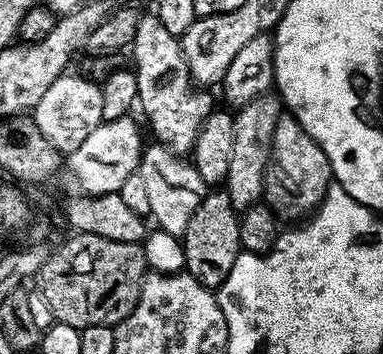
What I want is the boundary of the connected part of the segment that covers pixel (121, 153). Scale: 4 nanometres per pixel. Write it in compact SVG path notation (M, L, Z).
M129 115L113 121L101 121L73 153L67 154L66 169L72 172L81 194L119 193L122 183L126 183L130 175L138 172L140 155L146 141L140 138L140 129L134 118L135 116Z

